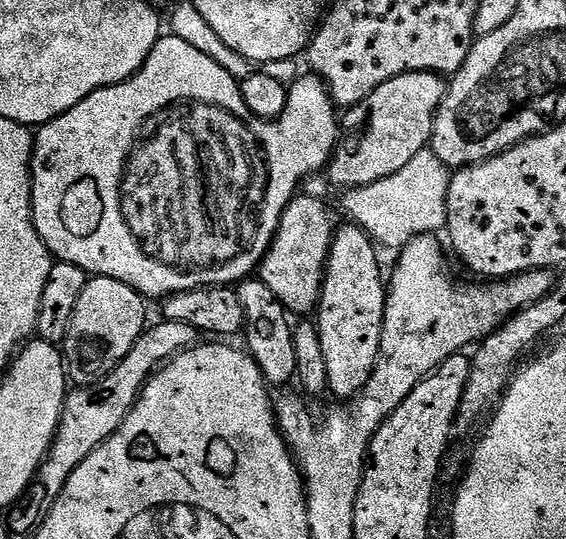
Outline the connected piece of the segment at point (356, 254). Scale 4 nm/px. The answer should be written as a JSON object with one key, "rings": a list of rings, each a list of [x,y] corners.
{"rings":[[[340,226],[334,234],[331,251],[328,253],[326,270],[322,282],[317,308],[317,326],[321,337],[321,353],[325,357],[325,369],[329,369],[327,382],[330,394],[335,394],[339,401],[350,401],[358,395],[360,389],[369,381],[375,368],[377,353],[381,349],[381,329],[387,304],[385,271],[379,268],[379,255],[376,244],[361,227]]]}

